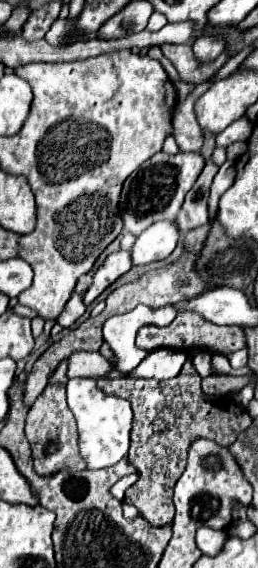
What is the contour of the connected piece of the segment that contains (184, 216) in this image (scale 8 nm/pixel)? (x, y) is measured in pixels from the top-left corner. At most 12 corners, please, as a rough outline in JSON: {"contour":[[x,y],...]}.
{"contour":[[218,167],[204,171],[176,219],[180,235],[208,223],[210,185]]}

